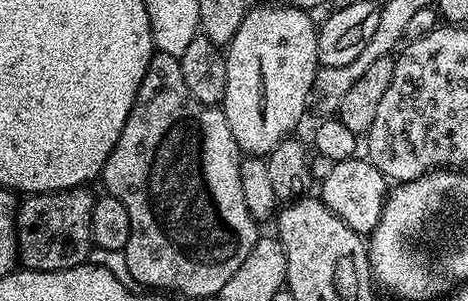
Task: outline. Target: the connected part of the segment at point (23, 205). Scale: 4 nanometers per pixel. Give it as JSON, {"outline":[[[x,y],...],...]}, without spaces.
{"outline":[[[85,186],[49,191],[43,195],[26,195],[18,204],[18,258],[21,266],[28,271],[63,271],[83,266],[89,260],[92,250],[90,241],[90,222],[92,221],[92,205],[95,192],[86,191]]]}

